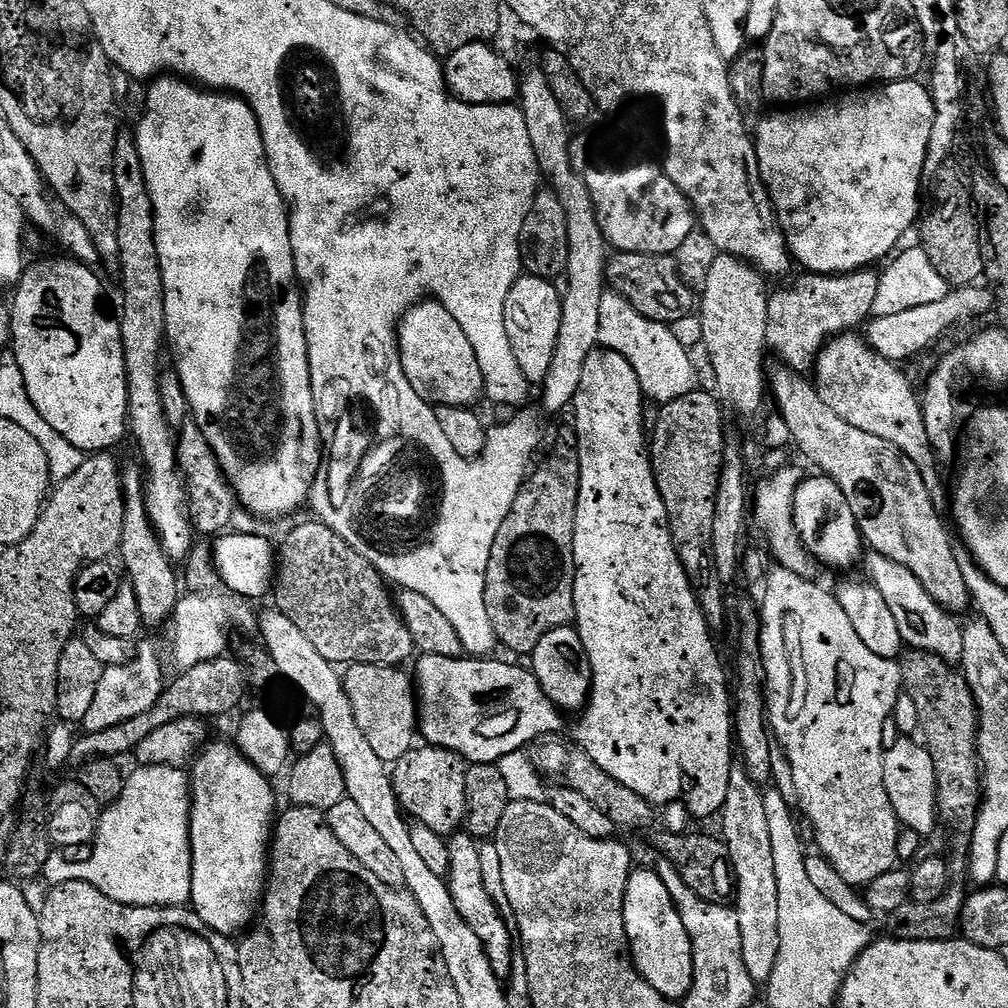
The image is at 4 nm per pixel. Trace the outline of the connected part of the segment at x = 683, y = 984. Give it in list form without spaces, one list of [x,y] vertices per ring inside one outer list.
[[[636,870],[629,876],[624,894],[624,929],[631,959],[643,980],[667,1000],[683,1001],[692,988],[692,943],[670,898],[670,890],[662,886],[662,878],[655,870]]]

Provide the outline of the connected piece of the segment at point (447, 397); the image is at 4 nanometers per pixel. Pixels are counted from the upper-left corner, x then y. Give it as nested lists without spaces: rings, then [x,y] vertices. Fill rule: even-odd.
[[[424,298],[419,304],[413,304],[399,319],[396,340],[405,378],[421,399],[441,408],[472,408],[475,400],[484,396],[484,379],[480,373],[478,358],[474,358],[474,346],[470,346],[470,338],[466,338],[462,326],[454,322],[446,306],[431,298]]]

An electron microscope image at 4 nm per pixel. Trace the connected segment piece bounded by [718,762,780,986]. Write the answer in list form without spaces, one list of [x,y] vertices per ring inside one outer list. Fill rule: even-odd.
[[[733,763],[730,770],[730,784],[726,786],[726,802],[718,813],[718,821],[724,827],[722,839],[728,847],[728,857],[732,863],[732,875],[736,877],[734,907],[738,914],[738,930],[742,934],[742,962],[746,962],[746,974],[752,983],[767,985],[774,974],[774,962],[778,958],[778,878],[774,878],[774,856],[770,847],[770,829],[766,823],[766,806],[761,785],[750,778],[743,763]]]

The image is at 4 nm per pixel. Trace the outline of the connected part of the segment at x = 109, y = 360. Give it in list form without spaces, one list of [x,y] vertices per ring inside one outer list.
[[[65,258],[66,260],[40,260],[37,264],[29,263],[24,270],[24,276],[20,279],[20,283],[15,285],[14,292],[16,297],[10,300],[12,310],[12,339],[10,341],[11,351],[15,352],[18,348],[20,351],[16,353],[18,366],[21,367],[22,376],[28,376],[28,392],[30,400],[37,408],[42,418],[50,422],[50,426],[66,438],[71,446],[77,447],[85,454],[107,453],[109,450],[115,449],[116,442],[126,436],[129,429],[128,418],[128,384],[127,384],[127,368],[124,365],[124,346],[123,338],[120,336],[119,323],[114,319],[108,320],[106,313],[100,309],[100,280],[95,276],[93,269],[87,264],[80,263],[79,260],[73,258]]]

